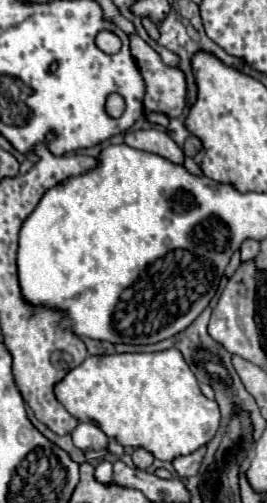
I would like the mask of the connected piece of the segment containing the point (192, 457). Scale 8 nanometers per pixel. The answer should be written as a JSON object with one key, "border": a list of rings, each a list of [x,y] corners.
{"border":[[[205,448],[203,450],[195,450],[195,454],[187,454],[183,458],[175,458],[175,470],[181,474],[181,476],[193,476],[197,474],[199,470],[199,464],[203,460],[203,454],[205,454]]]}

